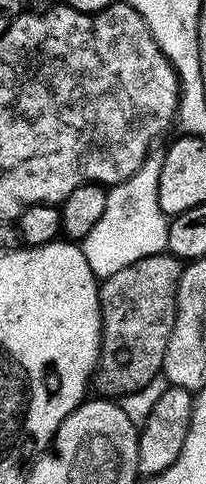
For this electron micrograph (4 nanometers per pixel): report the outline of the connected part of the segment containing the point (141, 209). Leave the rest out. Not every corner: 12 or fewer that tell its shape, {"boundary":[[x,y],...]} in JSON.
{"boundary":[[162,155],[107,190],[80,246],[95,279],[166,251]]}

